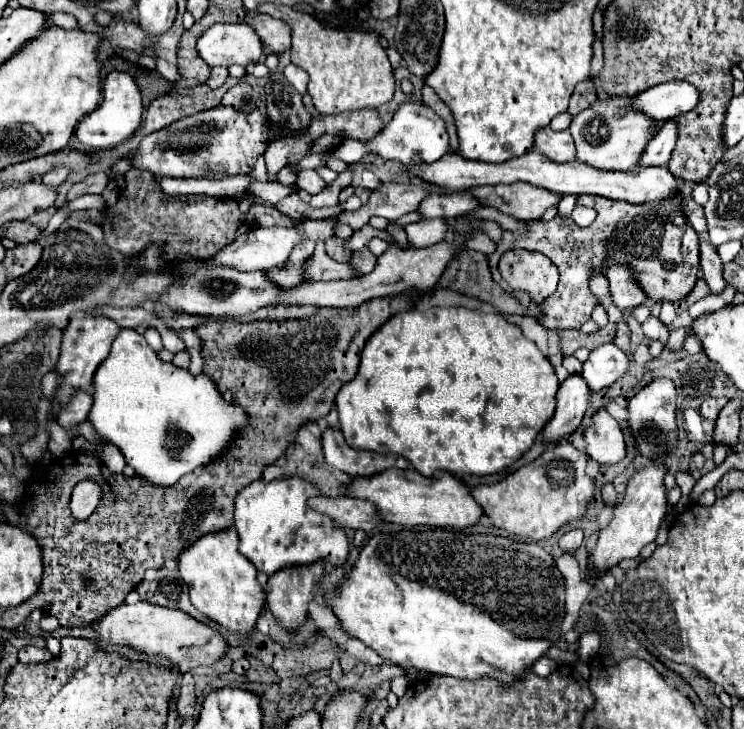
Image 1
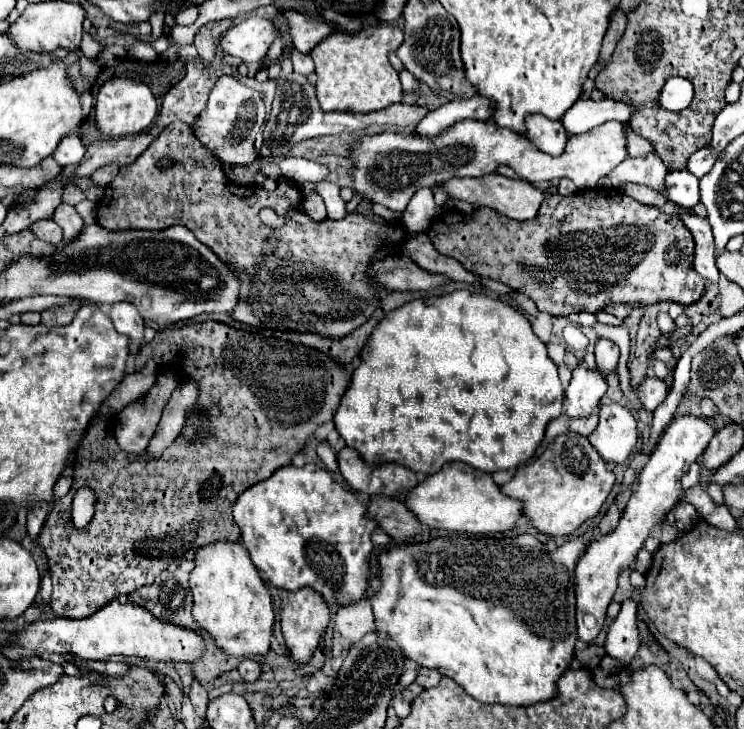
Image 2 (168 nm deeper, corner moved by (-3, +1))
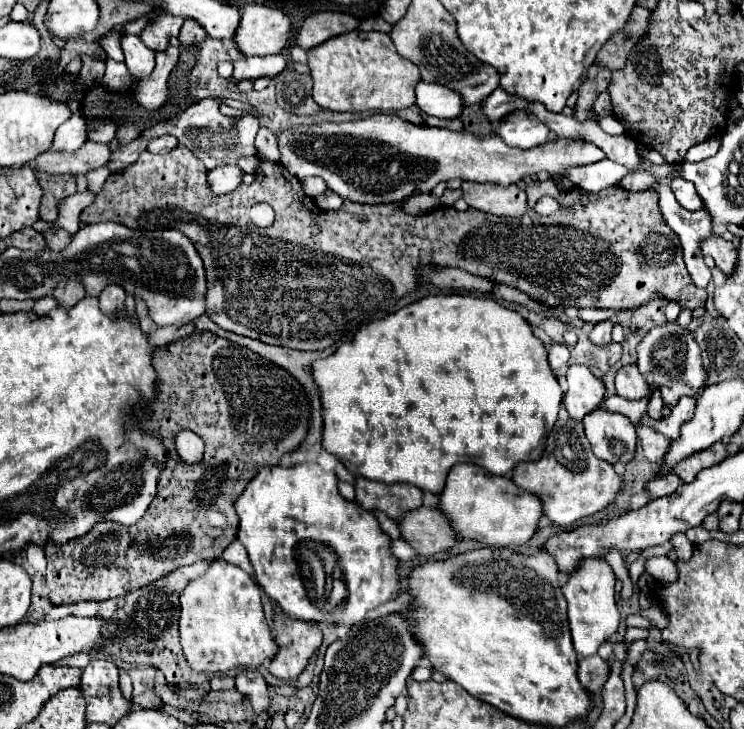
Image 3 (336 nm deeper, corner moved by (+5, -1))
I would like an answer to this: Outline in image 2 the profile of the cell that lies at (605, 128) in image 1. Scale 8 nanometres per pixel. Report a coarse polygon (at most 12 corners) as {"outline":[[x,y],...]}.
{"outline":[[493,122],[435,140],[395,130],[355,148],[359,194],[401,214],[421,186],[511,166],[591,190],[627,156],[605,122],[553,158]]}

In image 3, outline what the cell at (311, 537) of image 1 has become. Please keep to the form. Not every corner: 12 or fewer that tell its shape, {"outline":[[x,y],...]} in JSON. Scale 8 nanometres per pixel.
{"outline":[[317,462],[235,502],[285,614],[355,626],[401,592],[377,518]]}

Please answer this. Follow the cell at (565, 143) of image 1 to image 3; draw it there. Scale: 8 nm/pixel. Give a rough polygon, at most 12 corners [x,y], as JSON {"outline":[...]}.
{"outline":[[515,110],[501,120],[507,146],[545,144],[551,132],[537,116]]}

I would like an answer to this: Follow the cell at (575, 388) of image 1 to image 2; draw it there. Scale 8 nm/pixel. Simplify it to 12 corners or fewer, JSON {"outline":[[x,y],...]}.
{"outline":[[577,366],[565,416],[585,418],[607,392],[595,370]]}

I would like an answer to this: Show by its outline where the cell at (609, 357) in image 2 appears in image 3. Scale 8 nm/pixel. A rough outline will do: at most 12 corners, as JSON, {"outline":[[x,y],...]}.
{"outline":[[611,320],[595,324],[589,338],[597,346],[611,344]]}

